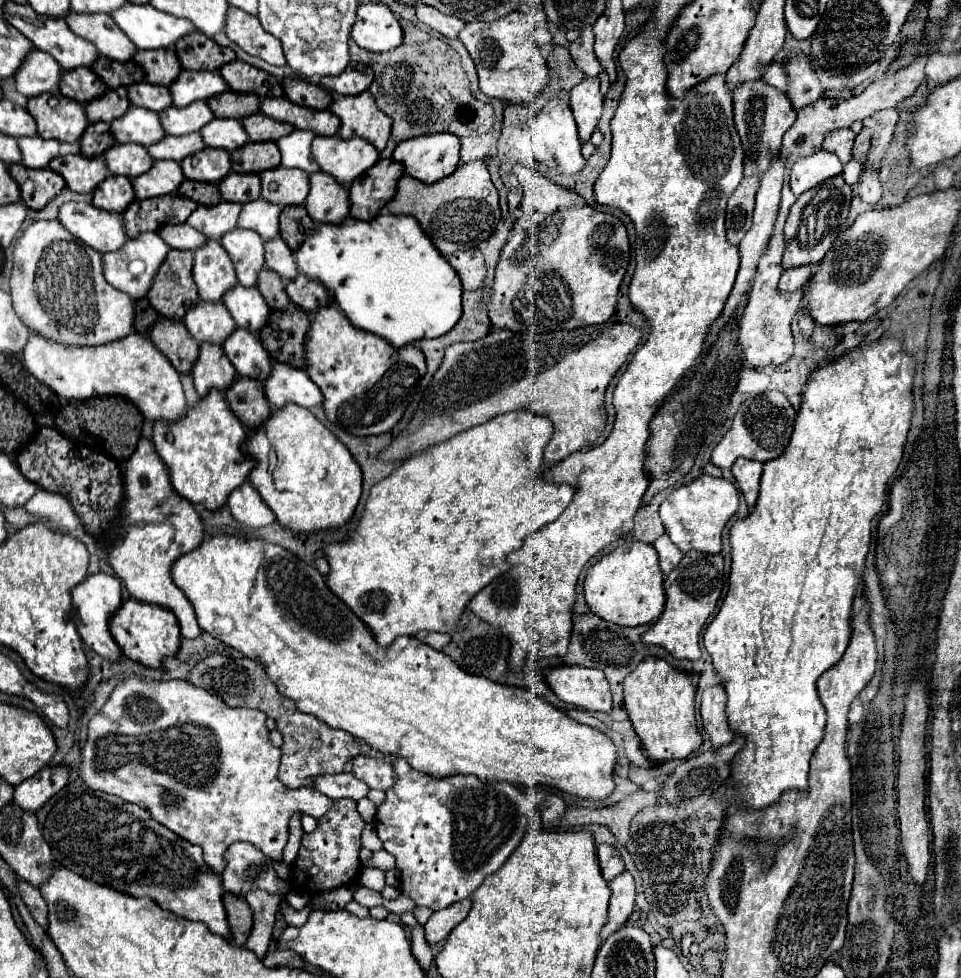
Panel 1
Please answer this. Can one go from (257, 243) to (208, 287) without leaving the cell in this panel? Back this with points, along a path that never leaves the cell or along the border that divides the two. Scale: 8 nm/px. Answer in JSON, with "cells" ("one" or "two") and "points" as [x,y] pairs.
{"cells":"two","points":[[220,239],[220,245],[223,245],[223,248],[227,251],[235,265],[238,283]]}

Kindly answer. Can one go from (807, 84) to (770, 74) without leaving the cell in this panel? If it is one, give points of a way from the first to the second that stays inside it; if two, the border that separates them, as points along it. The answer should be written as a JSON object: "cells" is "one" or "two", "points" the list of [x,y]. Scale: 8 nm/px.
{"cells":"two","points":[[784,62],[784,67],[786,68],[789,77],[788,95]]}

